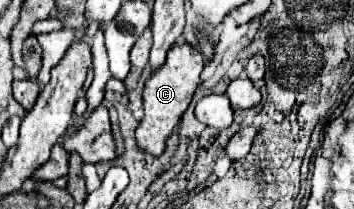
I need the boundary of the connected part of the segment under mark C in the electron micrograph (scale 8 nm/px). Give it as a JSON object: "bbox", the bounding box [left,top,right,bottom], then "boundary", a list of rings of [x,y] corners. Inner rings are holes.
{"bbox":[137,43,203,155],"boundary":[[[189,43],[185,45],[173,45],[167,61],[151,73],[151,77],[145,83],[143,89],[143,107],[145,107],[145,117],[141,125],[137,127],[137,143],[141,149],[145,149],[151,155],[161,155],[165,149],[167,137],[173,133],[173,129],[179,125],[181,115],[187,111],[191,97],[199,85],[199,75],[203,71],[203,55]]]}

